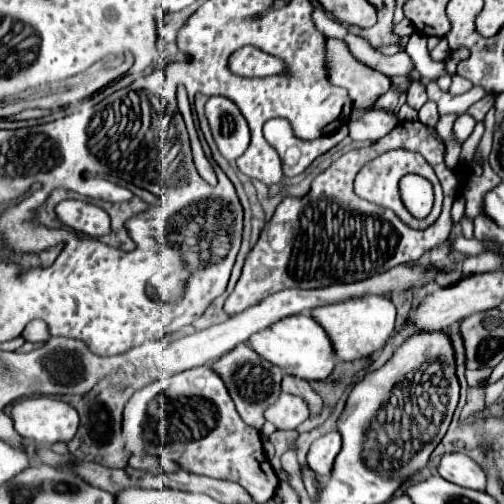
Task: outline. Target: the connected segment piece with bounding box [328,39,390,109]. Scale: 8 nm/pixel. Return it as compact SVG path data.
M342 41L328 43L330 81L348 89L354 109L372 107L390 89L390 78L362 63L358 63Z

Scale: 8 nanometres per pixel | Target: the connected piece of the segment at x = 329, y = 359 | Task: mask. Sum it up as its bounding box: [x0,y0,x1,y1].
[248,313,336,381]

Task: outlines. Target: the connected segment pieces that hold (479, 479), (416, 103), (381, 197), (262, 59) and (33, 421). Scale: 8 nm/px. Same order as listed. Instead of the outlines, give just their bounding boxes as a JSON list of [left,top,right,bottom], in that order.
[[438,453,486,491],[406,77,426,109],[354,149,442,229],[230,45,286,77],[10,397,78,445]]

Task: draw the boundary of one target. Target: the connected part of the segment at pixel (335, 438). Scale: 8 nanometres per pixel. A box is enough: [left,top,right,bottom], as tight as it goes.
[306,431,340,483]

